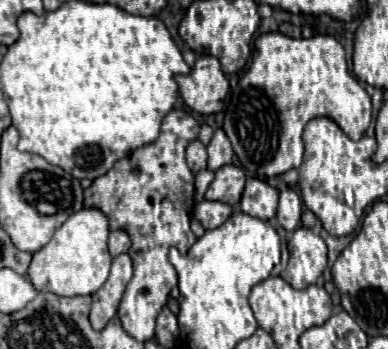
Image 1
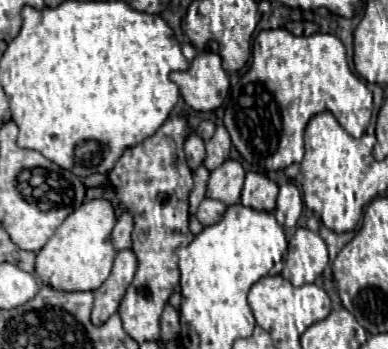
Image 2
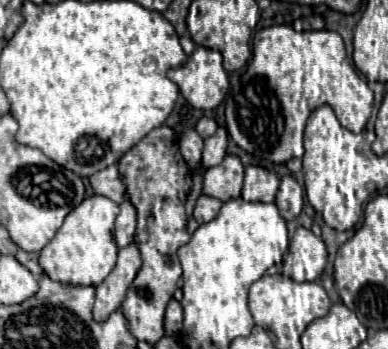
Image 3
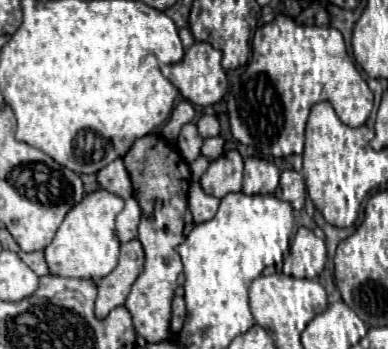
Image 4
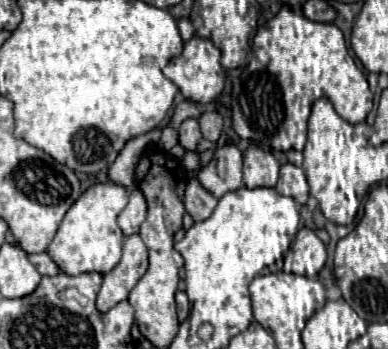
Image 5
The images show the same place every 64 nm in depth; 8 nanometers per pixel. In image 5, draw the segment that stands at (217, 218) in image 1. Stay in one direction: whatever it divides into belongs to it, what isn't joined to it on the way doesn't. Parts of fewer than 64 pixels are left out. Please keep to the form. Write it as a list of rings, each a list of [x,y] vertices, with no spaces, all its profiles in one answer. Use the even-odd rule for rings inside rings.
[[[192,178],[192,180],[188,180],[188,184],[186,184],[184,208],[186,208],[186,212],[188,212],[196,222],[200,222],[200,220],[206,220],[206,218],[214,212],[214,208],[216,208],[216,198],[214,198],[208,190],[204,190],[198,180]]]

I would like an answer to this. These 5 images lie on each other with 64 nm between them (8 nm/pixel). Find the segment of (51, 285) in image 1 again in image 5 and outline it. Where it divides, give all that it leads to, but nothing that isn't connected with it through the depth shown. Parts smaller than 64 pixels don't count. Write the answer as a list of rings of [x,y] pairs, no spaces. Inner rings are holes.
[[[100,182],[90,186],[86,192],[80,194],[80,198],[72,204],[72,208],[66,212],[50,248],[48,254],[52,260],[60,266],[62,272],[76,276],[82,272],[110,272],[122,256],[122,230],[116,222],[118,214],[128,204],[128,190],[114,182]]]

